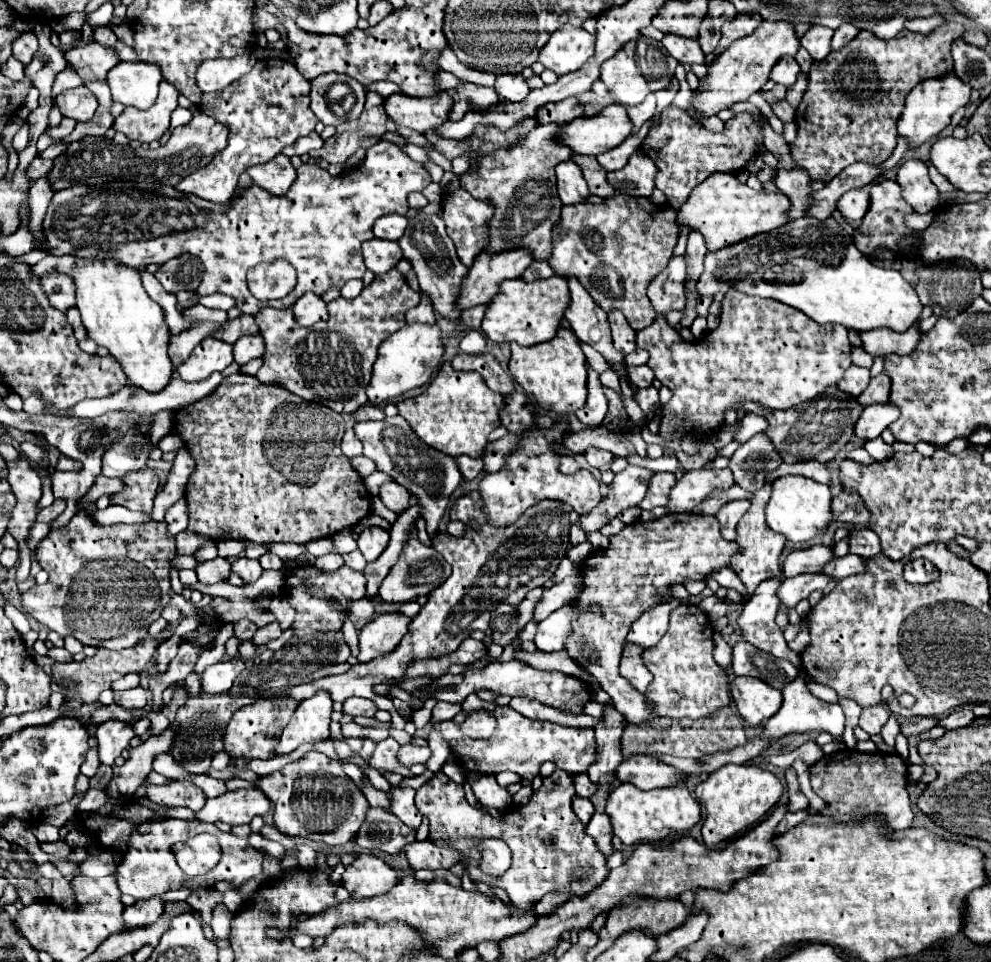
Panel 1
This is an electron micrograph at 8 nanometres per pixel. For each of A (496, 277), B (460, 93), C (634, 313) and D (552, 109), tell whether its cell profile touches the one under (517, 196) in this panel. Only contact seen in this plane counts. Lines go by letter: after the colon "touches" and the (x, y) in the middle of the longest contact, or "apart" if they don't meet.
A: touches (511, 249)
B: apart
C: touches (550, 244)
D: touches (549, 123)

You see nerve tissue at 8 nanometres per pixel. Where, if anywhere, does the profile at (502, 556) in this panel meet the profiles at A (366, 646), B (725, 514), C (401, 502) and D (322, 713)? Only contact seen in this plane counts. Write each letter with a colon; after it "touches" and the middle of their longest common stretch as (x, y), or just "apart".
A: touches (393, 650)
B: apart
C: apart
D: touches (316, 692)

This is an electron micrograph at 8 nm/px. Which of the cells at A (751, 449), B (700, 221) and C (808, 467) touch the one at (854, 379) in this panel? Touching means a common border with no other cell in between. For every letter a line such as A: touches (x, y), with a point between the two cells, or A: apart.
A: apart
B: apart
C: apart

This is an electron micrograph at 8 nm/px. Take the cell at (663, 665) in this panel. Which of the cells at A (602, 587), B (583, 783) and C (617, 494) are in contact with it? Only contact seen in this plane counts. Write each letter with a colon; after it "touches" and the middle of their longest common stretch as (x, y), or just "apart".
A: touches (650, 705)
B: apart
C: apart

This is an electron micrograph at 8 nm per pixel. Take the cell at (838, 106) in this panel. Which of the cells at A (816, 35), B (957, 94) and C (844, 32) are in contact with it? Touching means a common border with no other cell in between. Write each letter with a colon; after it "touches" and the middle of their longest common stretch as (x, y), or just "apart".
A: touches (824, 59)
B: touches (910, 91)
C: touches (848, 43)

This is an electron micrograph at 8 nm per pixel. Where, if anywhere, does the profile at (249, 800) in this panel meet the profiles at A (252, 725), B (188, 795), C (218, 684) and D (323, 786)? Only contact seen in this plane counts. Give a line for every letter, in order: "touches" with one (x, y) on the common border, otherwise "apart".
A: apart
B: touches (202, 807)
C: apart
D: touches (265, 795)

